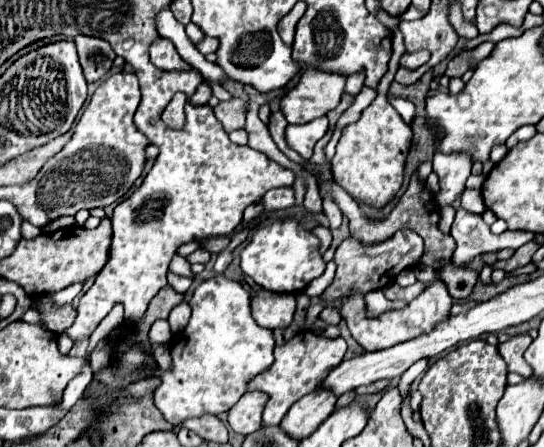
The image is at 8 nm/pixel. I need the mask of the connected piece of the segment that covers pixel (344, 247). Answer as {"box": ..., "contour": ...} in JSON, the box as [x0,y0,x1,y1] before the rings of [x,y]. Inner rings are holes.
{"box":[321,230,425,302],"contour":[[[399,230],[389,240],[383,240],[379,244],[373,244],[373,246],[365,246],[355,238],[347,238],[347,240],[343,240],[339,244],[339,248],[335,252],[333,260],[337,264],[337,274],[335,274],[331,286],[323,292],[321,300],[323,302],[341,300],[343,296],[349,294],[351,288],[355,288],[355,290],[359,290],[363,294],[367,294],[371,290],[385,288],[395,280],[395,276],[401,270],[415,268],[419,264],[419,258],[423,256],[423,252],[425,252],[423,239],[412,230],[410,232]],[[407,234],[410,234],[410,237]]]}

